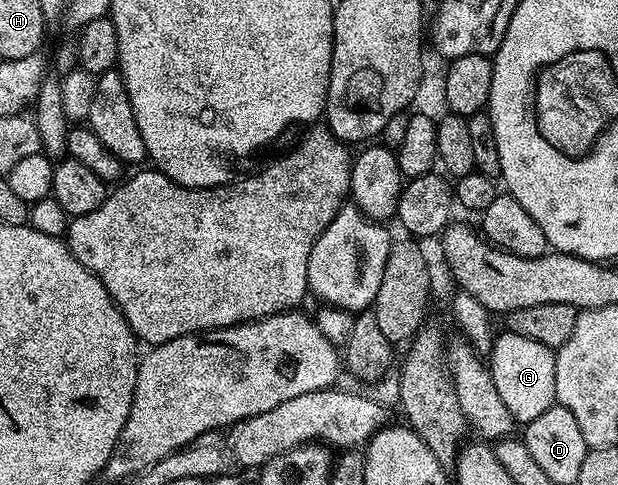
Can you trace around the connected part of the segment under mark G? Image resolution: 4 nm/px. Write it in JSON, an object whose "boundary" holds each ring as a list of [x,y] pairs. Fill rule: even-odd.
{"boundary":[[[507,331],[501,334],[493,340],[492,358],[487,358],[486,364],[492,370],[494,387],[498,387],[498,395],[502,403],[506,403],[506,411],[510,411],[513,422],[527,423],[557,404],[556,355],[546,343],[538,343],[538,339],[526,339]]]}

